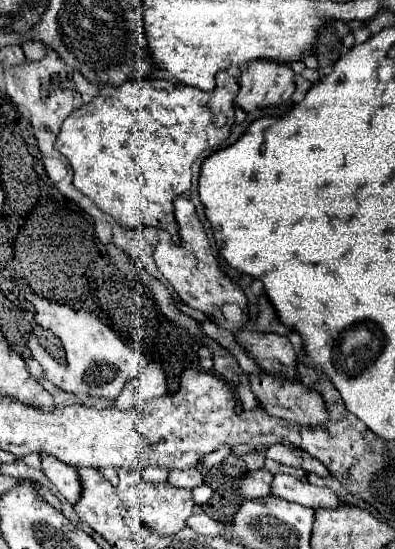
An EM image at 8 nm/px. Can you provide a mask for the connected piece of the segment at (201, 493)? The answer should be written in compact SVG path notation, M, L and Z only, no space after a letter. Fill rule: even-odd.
M201 485L192 490L192 496L197 505L204 505L213 496L213 489L208 485Z

